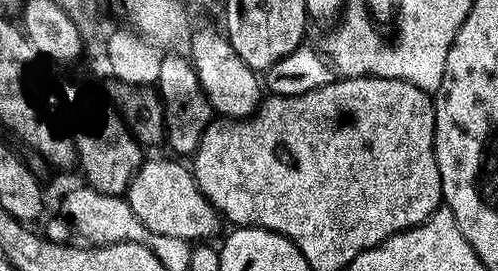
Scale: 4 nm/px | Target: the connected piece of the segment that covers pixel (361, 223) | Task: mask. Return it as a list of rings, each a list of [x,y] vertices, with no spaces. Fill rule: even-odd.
[[[380,76],[335,78],[331,84],[296,97],[268,95],[250,118],[216,119],[203,131],[201,142],[193,154],[193,161],[195,160],[193,171],[199,189],[203,192],[215,192],[215,188],[239,188],[239,160],[243,160],[243,168],[247,168],[247,160],[255,156],[255,144],[259,144],[259,148],[263,148],[267,156],[271,156],[271,144],[275,144],[275,148],[287,148],[287,152],[295,152],[295,160],[299,160],[299,168],[287,168],[287,172],[275,172],[275,176],[251,176],[251,180],[259,180],[263,188],[271,188],[275,180],[279,180],[283,188],[291,188],[291,180],[303,180],[303,216],[307,216],[311,224],[319,224],[319,228],[331,228],[331,232],[339,232],[339,236],[347,236],[347,240],[355,240],[355,244],[368,244],[370,248],[378,248],[383,241],[395,233],[403,232],[407,228],[413,228],[416,224],[422,224],[424,220],[428,220],[435,211],[431,208],[423,208],[423,204],[434,204],[438,208],[443,198],[441,174],[435,157],[434,99],[417,86],[397,78],[381,78]]]

